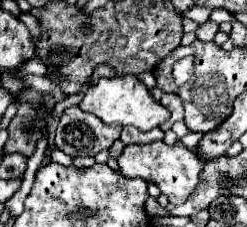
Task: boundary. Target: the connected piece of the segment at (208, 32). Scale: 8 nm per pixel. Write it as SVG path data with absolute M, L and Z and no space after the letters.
M209 20L209 22L201 24L201 26L197 28L197 32L195 32L195 34L197 34L197 38L199 38L199 40L205 40L205 42L207 42L207 40L213 40L217 32L219 32L219 24L215 24L215 22L211 22L211 20Z

